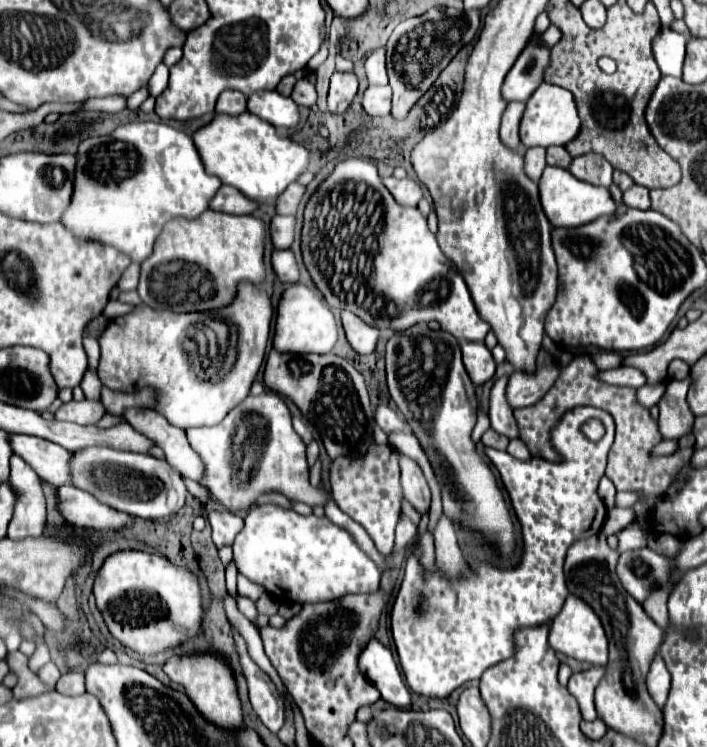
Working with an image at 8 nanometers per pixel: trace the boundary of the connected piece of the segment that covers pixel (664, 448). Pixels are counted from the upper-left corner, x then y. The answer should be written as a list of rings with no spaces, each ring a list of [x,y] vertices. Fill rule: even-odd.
[[[663,440],[652,451],[652,455],[669,455],[678,449],[678,440]]]

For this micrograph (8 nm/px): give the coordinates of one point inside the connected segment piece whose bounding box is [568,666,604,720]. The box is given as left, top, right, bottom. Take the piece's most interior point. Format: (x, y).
(582, 685)

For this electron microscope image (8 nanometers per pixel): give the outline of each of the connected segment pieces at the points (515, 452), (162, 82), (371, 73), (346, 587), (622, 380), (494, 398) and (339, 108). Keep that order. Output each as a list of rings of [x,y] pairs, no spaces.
[[[510,440],[508,454],[512,454],[518,460],[528,460],[530,458],[530,450],[526,450],[526,446],[524,446],[522,440]]]
[[[160,64],[148,82],[148,94],[156,98],[166,88],[166,84],[168,84],[168,68]]]
[[[386,48],[374,50],[366,59],[366,75],[370,84],[388,84]]]
[[[274,504],[250,508],[244,530],[236,536],[232,550],[236,568],[242,576],[264,586],[270,594],[272,592],[284,594],[290,602],[300,604],[332,602],[334,598],[344,598],[346,594],[370,594],[380,586],[380,572],[376,564],[358,548],[358,544],[346,530],[334,526],[328,518],[300,516],[292,510],[282,510],[280,506]]]
[[[626,366],[606,370],[606,372],[602,372],[602,378],[604,378],[602,382],[618,384],[618,386],[630,386],[630,388],[640,388],[646,384],[646,376],[640,370],[626,368]]]
[[[500,378],[494,388],[492,388],[492,396],[490,396],[490,422],[492,428],[498,434],[504,434],[508,438],[518,438],[518,426],[514,426],[514,416],[512,410],[504,398],[504,388],[506,388],[508,378]]]
[[[334,72],[330,78],[328,112],[344,112],[358,92],[358,78],[354,72]]]

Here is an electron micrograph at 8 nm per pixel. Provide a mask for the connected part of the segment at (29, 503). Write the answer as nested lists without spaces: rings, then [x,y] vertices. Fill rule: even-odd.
[[[14,454],[10,458],[8,482],[18,490],[18,506],[14,506],[14,520],[10,520],[8,536],[12,540],[40,536],[46,524],[46,498],[38,474]]]

